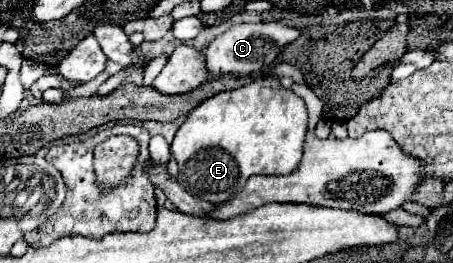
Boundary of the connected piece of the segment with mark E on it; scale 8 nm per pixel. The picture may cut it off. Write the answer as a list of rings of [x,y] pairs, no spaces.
[[[273,77],[253,81],[233,91],[223,91],[211,99],[205,99],[185,117],[181,127],[175,133],[171,143],[171,153],[179,165],[177,181],[191,191],[191,195],[199,195],[199,199],[207,199],[209,203],[221,205],[235,197],[247,183],[251,175],[289,175],[301,163],[303,143],[307,135],[307,107],[299,95],[289,89],[283,89],[281,83]]]

